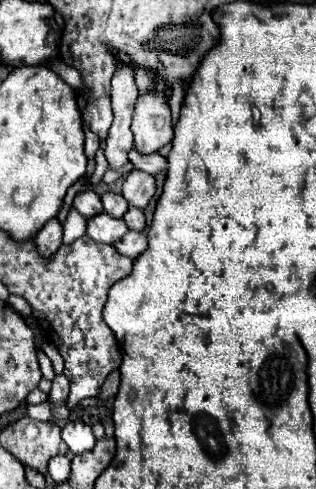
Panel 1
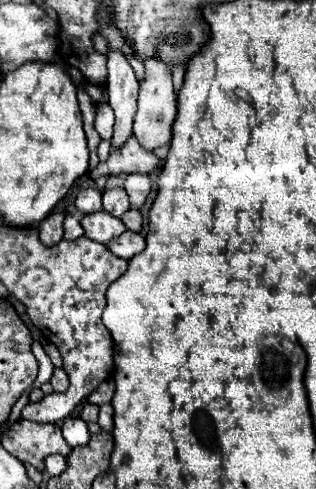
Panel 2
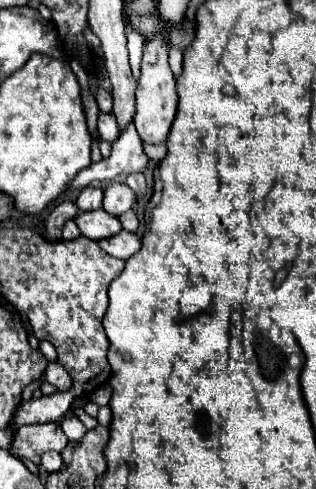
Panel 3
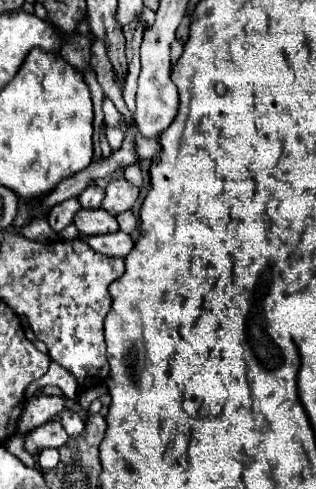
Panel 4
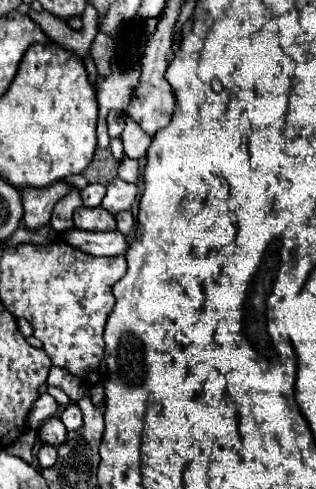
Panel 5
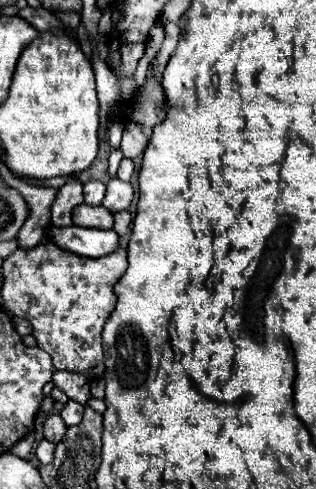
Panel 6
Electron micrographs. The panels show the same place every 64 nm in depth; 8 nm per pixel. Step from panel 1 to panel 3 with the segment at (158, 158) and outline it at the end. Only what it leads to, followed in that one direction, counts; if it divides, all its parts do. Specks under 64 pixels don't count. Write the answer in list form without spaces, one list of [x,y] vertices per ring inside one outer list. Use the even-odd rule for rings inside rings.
[[[130,124],[114,144],[112,144],[112,154],[110,158],[104,158],[96,164],[90,164],[76,180],[72,180],[70,190],[80,190],[84,186],[104,182],[104,180],[114,180],[128,174],[144,172],[148,168],[150,158],[144,152],[144,146],[136,134],[136,128]]]

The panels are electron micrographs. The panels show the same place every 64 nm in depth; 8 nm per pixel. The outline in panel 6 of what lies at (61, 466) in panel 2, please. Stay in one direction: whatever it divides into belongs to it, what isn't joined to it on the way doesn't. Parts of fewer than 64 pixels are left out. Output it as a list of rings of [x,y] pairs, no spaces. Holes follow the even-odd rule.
[[[42,440],[36,448],[36,456],[42,464],[50,464],[54,460],[54,444],[48,440]]]

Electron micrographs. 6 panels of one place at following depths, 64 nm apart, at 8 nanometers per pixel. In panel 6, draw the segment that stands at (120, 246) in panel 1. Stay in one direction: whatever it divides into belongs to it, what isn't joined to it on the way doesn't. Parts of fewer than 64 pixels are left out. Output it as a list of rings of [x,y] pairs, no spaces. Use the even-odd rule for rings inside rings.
[[[50,226],[50,238],[60,248],[76,252],[78,256],[88,256],[88,258],[100,258],[120,248],[120,236],[114,230],[94,230],[94,228],[86,230],[80,226],[66,226],[66,228]]]

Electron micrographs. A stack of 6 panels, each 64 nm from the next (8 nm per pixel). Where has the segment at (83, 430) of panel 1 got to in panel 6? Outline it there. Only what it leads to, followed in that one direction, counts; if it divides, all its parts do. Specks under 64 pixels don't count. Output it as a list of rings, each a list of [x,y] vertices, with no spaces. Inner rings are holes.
[[[68,400],[68,404],[64,406],[64,410],[60,412],[60,416],[62,416],[62,420],[66,422],[66,426],[76,426],[76,424],[80,424],[80,420],[82,420],[82,404],[78,404],[78,402],[74,402],[74,400]]]

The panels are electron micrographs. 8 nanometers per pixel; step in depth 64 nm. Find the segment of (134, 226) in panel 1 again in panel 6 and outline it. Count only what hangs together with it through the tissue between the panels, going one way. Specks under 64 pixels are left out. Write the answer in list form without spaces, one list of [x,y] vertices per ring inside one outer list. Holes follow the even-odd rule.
[[[122,210],[122,212],[116,212],[116,214],[114,214],[114,230],[116,230],[120,236],[130,234],[130,224],[132,224],[132,216],[130,216],[128,210]]]

